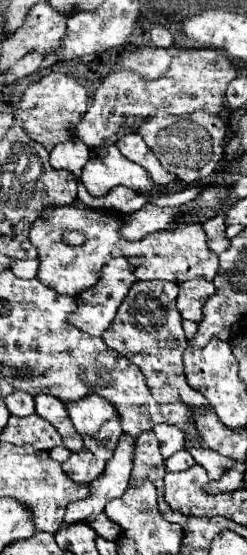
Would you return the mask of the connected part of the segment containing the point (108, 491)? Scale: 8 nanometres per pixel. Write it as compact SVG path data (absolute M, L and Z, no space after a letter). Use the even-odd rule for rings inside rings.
M122 435L116 445L114 457L106 465L106 471L102 473L102 477L90 483L90 495L82 501L72 501L66 507L66 515L60 529L66 529L66 525L84 521L90 515L102 513L108 501L120 497L128 489L132 459L134 459L134 437Z

